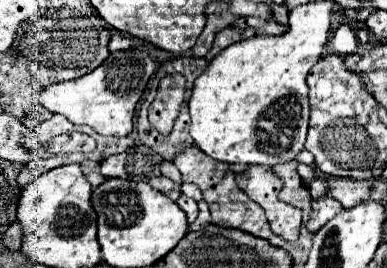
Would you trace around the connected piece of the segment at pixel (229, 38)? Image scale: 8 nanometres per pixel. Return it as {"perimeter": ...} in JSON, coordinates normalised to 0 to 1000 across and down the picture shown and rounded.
{"perimeter":[[[581,101],[571,108],[561,131],[556,131],[556,153],[550,153],[550,175],[545,190],[530,205],[535,228],[545,228],[566,190],[576,190],[581,175],[612,160],[612,153],[628,153],[628,146],[643,146],[654,138],[654,108],[612,108],[612,101]]]}

